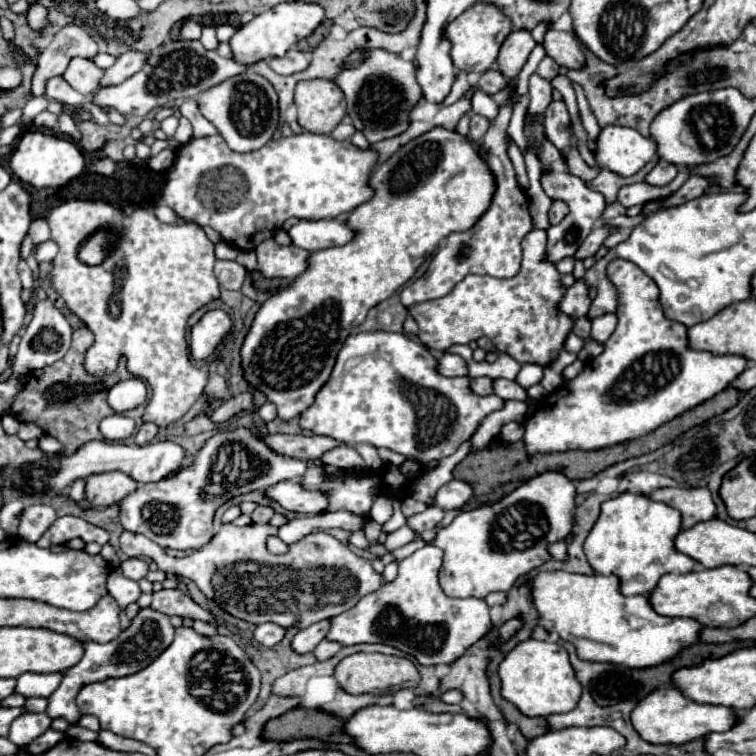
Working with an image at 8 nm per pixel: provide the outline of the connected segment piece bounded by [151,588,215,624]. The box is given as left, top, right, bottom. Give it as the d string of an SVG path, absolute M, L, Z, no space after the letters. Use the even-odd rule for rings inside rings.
M175 588L175 590L159 590L159 592L153 592L153 602L151 602L151 608L157 610L157 612L163 612L167 616L181 616L181 618L193 618L193 620L205 620L209 624L215 624L215 618L205 610L201 608L199 604L195 604L189 594L181 588Z

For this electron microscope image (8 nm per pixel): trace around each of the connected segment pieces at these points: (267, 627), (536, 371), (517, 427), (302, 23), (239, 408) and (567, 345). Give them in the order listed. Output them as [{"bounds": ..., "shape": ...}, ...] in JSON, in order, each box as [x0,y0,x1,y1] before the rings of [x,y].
[{"bounds":[253,624,285,648],"shape":[[[259,624],[255,630],[253,630],[253,636],[259,644],[267,646],[267,648],[273,648],[275,644],[279,644],[285,636],[285,628],[279,628],[277,624]]]},{"bounds":[515,364,543,388],"shape":[[[523,364],[515,382],[521,386],[521,388],[531,388],[535,384],[539,384],[539,380],[543,378],[543,368],[539,364]]]},{"bounds":[500,422,525,443],"shape":[[[510,422],[504,425],[500,432],[500,437],[507,443],[517,442],[522,440],[525,428],[523,423]]]},{"bounds":[231,2,325,66],"shape":[[[295,2],[295,4],[277,4],[275,8],[255,16],[249,24],[241,26],[235,36],[231,38],[231,52],[233,52],[233,60],[245,66],[251,66],[259,60],[267,60],[267,58],[281,58],[285,56],[287,50],[295,48],[299,40],[311,36],[315,32],[315,28],[323,22],[325,12],[323,8],[319,8],[319,4],[303,4],[303,2]]]},{"bounds":[209,392,251,424],"shape":[[[243,392],[227,402],[223,402],[219,408],[215,408],[211,414],[209,414],[209,420],[215,422],[215,424],[221,424],[221,422],[227,422],[231,416],[239,414],[239,412],[245,412],[251,408],[251,394],[249,392]]]},{"bounds":[563,332,585,354],"shape":[[[569,332],[567,338],[565,338],[565,342],[563,342],[563,348],[565,348],[567,352],[571,352],[571,354],[577,354],[577,352],[581,350],[583,342],[585,342],[583,338],[579,338],[579,336],[575,336],[573,332]]]}]

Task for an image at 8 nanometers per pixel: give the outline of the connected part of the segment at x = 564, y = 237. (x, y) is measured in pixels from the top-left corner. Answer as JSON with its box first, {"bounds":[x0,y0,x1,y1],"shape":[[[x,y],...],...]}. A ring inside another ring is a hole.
{"bounds":[541,168,605,264],"shape":[[[553,168],[541,170],[541,186],[551,200],[563,200],[569,206],[569,214],[563,218],[563,222],[557,226],[551,226],[547,230],[549,238],[547,238],[545,260],[557,264],[559,260],[575,254],[575,248],[579,248],[579,244],[587,238],[587,234],[595,226],[595,222],[601,218],[601,214],[605,210],[605,200],[603,200],[603,196],[599,196],[599,192],[591,190],[581,178],[569,174],[567,170],[553,170]]]}

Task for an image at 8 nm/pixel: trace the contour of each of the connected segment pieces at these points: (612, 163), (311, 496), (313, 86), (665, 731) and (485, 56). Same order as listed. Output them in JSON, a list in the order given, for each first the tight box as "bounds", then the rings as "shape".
[{"bounds":[593,126,657,176],"shape":[[[625,126],[601,128],[595,142],[597,146],[593,156],[597,160],[597,166],[619,176],[633,176],[657,152],[657,144],[651,138],[645,138],[633,128]]]},{"bounds":[265,482,327,516],"shape":[[[279,482],[267,488],[265,496],[289,512],[315,516],[327,510],[327,496],[323,496],[323,492],[303,492],[297,482]]]},{"bounds":[295,80,347,134],"shape":[[[331,80],[299,82],[295,88],[295,104],[299,110],[297,122],[315,134],[331,134],[347,114],[345,96]]]},{"bounds":[631,686,737,744],"shape":[[[663,686],[637,702],[631,712],[631,722],[639,736],[651,744],[685,744],[687,740],[703,738],[711,732],[725,732],[727,728],[731,728],[731,724],[737,722],[737,716],[731,708],[697,704],[685,698],[677,688]]]},{"bounds":[445,2,511,72],"shape":[[[481,2],[473,4],[467,12],[455,18],[445,30],[445,38],[451,42],[451,60],[455,68],[463,72],[485,72],[497,60],[499,48],[509,32],[511,32],[511,20],[503,16],[495,6]]]}]

